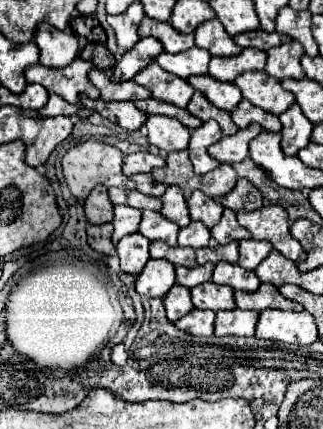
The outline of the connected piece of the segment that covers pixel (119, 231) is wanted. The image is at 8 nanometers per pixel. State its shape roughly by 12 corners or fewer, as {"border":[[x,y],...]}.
{"border":[[114,205],[112,241],[138,233],[140,209]]}

